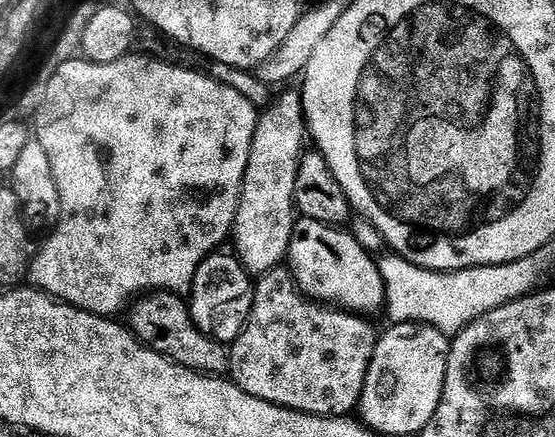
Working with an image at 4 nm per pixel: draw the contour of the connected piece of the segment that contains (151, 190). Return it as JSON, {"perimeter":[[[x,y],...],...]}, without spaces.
{"perimeter":[[[128,53],[109,64],[92,63],[84,57],[74,57],[65,61],[51,73],[48,93],[44,104],[34,116],[34,142],[49,153],[49,165],[53,165],[53,181],[57,181],[59,194],[59,224],[55,232],[43,243],[43,248],[34,252],[31,260],[29,279],[38,290],[80,307],[94,315],[104,317],[118,316],[118,311],[126,312],[132,301],[146,296],[148,293],[170,291],[173,295],[182,296],[190,292],[191,282],[201,265],[211,255],[220,250],[223,242],[228,242],[235,226],[239,198],[243,188],[246,165],[249,164],[250,146],[253,145],[251,127],[257,129],[260,112],[238,91],[227,83],[218,83],[199,71],[190,71],[187,67],[178,67],[175,63],[166,63],[163,59],[154,59],[151,55],[135,55]]]}

